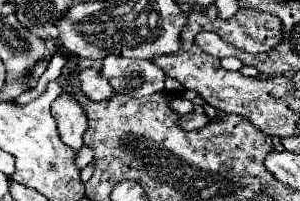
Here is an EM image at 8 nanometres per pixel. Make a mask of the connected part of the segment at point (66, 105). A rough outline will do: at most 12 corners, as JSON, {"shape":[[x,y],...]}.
{"shape":[[64,90],[52,116],[64,144],[79,150],[88,116]]}

